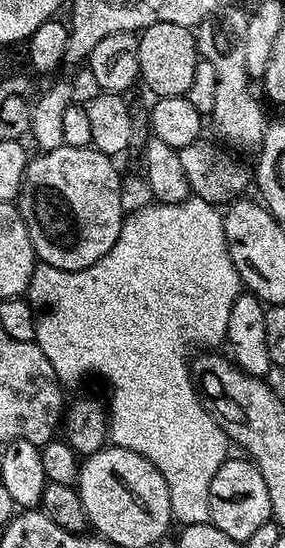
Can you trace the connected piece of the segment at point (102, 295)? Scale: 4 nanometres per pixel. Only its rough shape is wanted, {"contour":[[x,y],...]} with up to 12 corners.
{"contour":[[154,201],[34,265],[35,341],[102,374],[112,445],[209,521],[229,437],[191,355],[243,283],[214,203]]}

